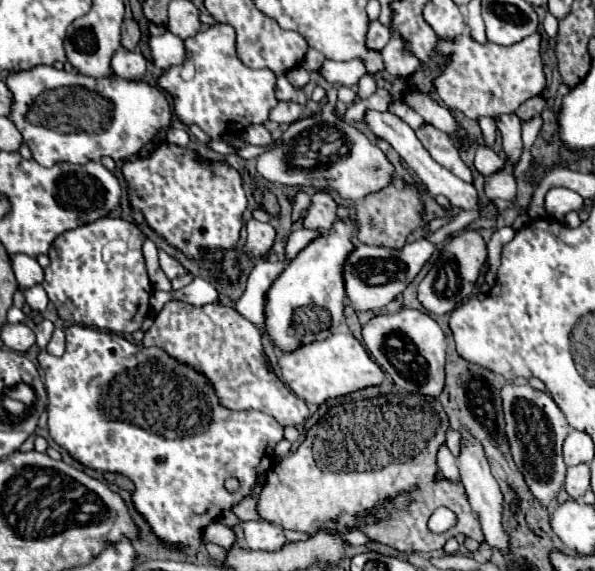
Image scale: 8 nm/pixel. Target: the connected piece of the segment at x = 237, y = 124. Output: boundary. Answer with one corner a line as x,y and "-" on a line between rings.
227,24
209,26
207,30
201,30
195,36
187,38
185,40
185,50
187,50
191,62
193,62
195,76
191,80
183,80
181,78
181,68
169,68
159,78
159,86
173,96
173,106
175,106
175,112
181,118
181,122
183,124
197,124
209,136
207,148
211,148
219,154
231,154
231,148
225,142
221,142
221,136
225,132
243,132
251,124
265,124
269,120
269,112
277,104
275,74
267,68
251,70
251,68
247,68
239,62
239,58
235,54
235,30

